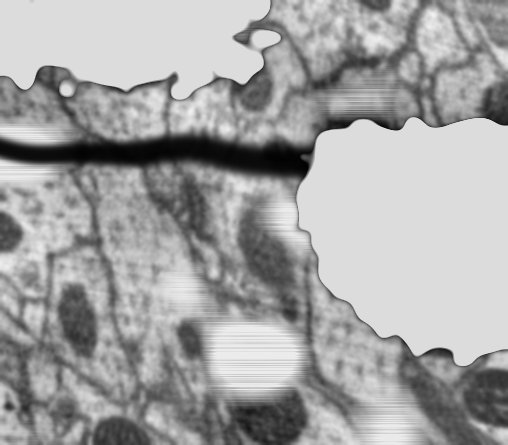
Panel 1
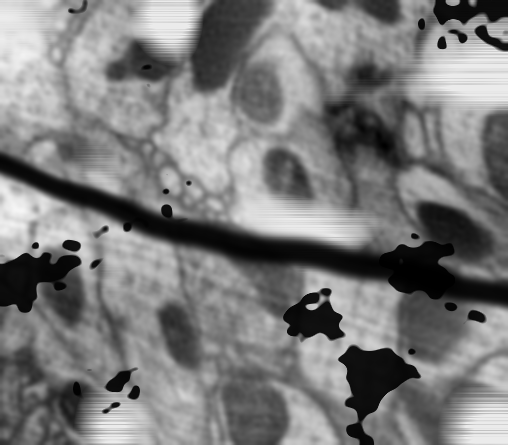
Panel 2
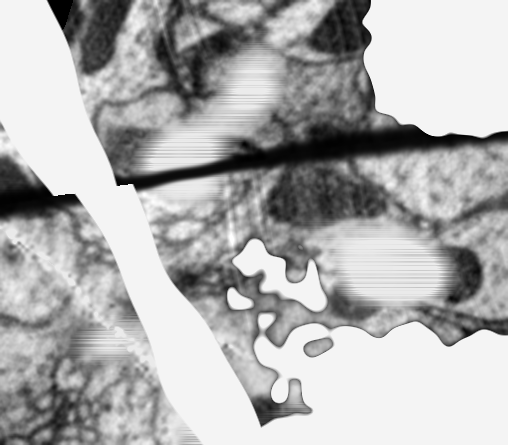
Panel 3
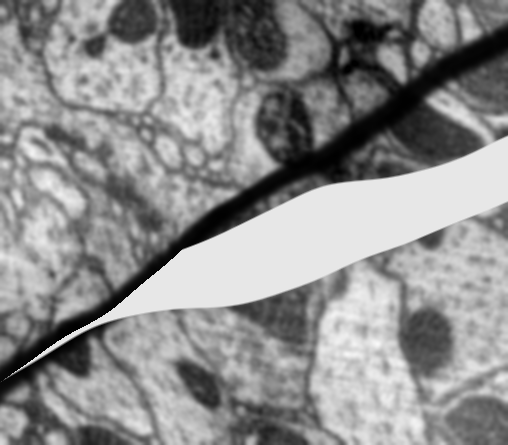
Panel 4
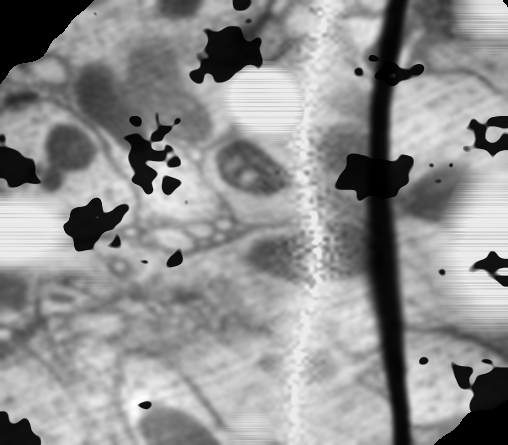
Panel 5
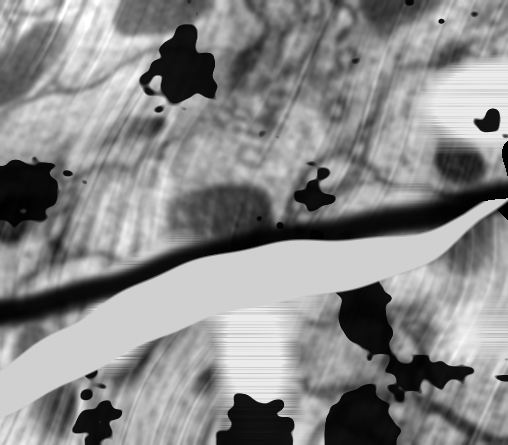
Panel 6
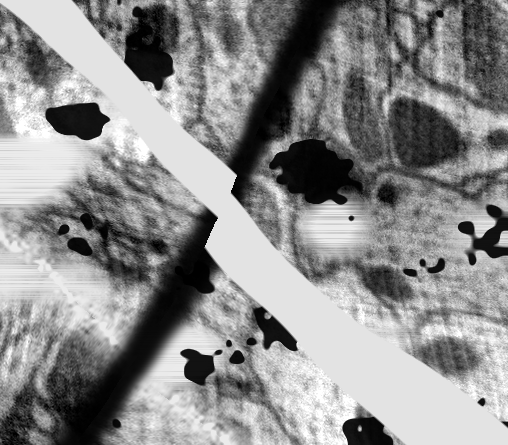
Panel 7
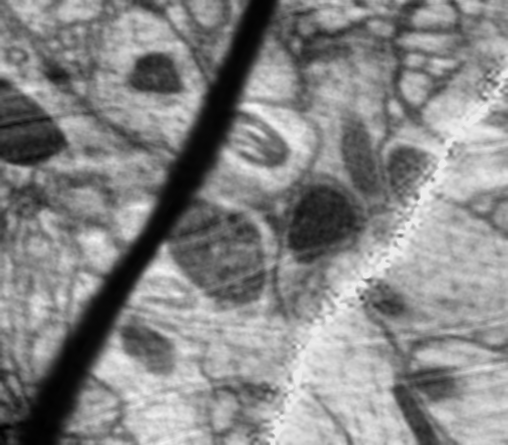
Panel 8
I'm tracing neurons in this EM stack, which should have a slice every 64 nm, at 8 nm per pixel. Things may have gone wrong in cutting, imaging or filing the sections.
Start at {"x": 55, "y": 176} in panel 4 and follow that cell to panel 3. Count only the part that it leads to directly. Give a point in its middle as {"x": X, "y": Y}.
{"x": 103, "y": 374}

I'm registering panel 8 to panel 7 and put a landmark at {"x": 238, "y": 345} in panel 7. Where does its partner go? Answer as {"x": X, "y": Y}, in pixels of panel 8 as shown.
{"x": 272, "y": 361}

